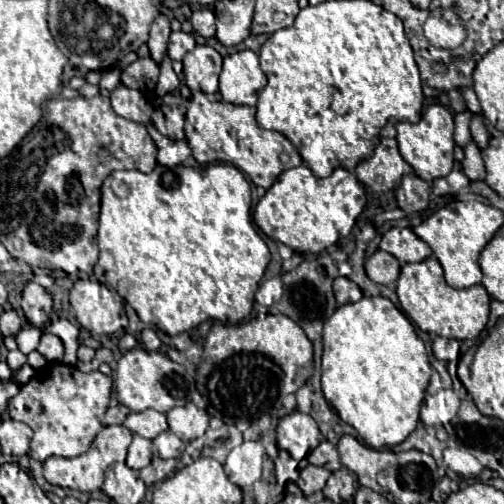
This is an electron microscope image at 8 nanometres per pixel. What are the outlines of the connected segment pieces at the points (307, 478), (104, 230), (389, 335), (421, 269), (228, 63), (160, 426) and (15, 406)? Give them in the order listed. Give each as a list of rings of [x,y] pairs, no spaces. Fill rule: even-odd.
[[[305,466],[300,470],[299,479],[296,484],[301,488],[303,494],[309,498],[313,496],[315,492],[323,490],[327,478],[331,476],[331,472],[327,468],[319,468],[319,466]]]
[[[157,164],[149,174],[139,170],[109,174],[101,186],[97,244],[99,266],[105,270],[107,284],[135,308],[143,322],[157,326],[169,336],[191,330],[205,320],[219,320],[223,324],[244,321],[251,313],[255,290],[271,260],[267,244],[253,226],[249,182],[231,164],[199,168],[167,168]]]
[[[363,296],[359,302],[339,306],[325,322],[322,332],[321,389],[339,418],[351,424],[371,448],[401,444],[419,422],[419,408],[431,378],[431,364],[423,340],[415,334],[409,318],[389,298]]]
[[[427,258],[425,262],[417,264],[403,264],[399,280],[397,280],[397,296],[403,312],[423,330],[423,332],[435,332],[443,338],[455,338],[455,340],[467,340],[477,338],[487,320],[489,320],[489,294],[487,290],[477,284],[467,290],[455,290],[451,288],[443,278],[443,268],[437,258]]]
[[[239,50],[225,56],[219,76],[219,92],[225,102],[255,106],[267,78],[259,68],[259,56],[253,50]]]
[[[143,410],[143,412],[131,412],[123,426],[127,426],[133,434],[139,434],[143,438],[149,438],[153,440],[157,434],[165,432],[169,426],[167,426],[167,418],[165,414],[157,412],[157,410]]]
[[[55,362],[37,370],[35,376],[21,386],[21,392],[9,400],[9,416],[25,422],[35,434],[29,456],[43,462],[49,456],[73,458],[83,454],[103,428],[103,416],[111,398],[111,376],[97,372],[81,372],[75,366]]]

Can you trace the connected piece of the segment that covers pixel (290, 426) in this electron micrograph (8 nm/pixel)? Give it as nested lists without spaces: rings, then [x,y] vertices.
[[[299,410],[283,416],[277,424],[277,444],[287,450],[295,460],[303,460],[321,442],[317,422]]]

